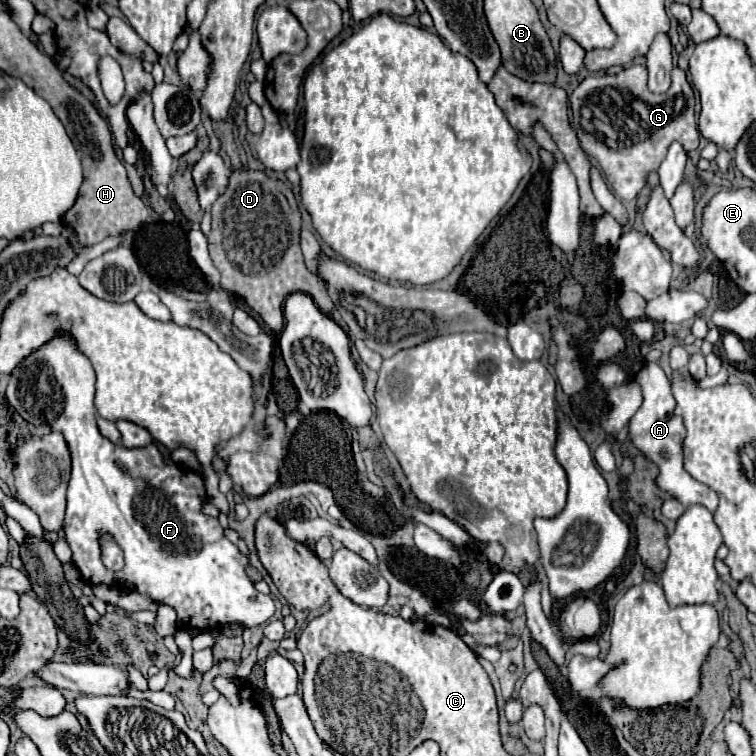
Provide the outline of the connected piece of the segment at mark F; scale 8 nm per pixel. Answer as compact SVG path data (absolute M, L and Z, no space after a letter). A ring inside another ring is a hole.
M56 332L44 346L34 350L16 370L12 370L6 400L30 424L48 424L52 430L64 434L72 452L72 476L67 488L67 506L64 518L66 542L72 550L72 562L88 584L106 584L112 588L130 588L150 596L158 604L168 604L178 612L178 626L184 630L194 628L220 628L238 622L246 628L268 622L274 614L270 596L260 594L246 576L248 558L224 536L216 518L202 514L200 506L206 498L202 476L182 470L176 464L166 466L164 456L156 444L128 450L116 448L96 428L94 408L94 368L80 352L76 340L68 332ZM110 536L124 552L126 566L120 572L108 570L100 558L100 538Z

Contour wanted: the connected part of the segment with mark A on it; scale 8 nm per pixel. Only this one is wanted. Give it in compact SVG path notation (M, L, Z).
M648 362L638 374L636 374L636 382L642 386L642 396L644 402L638 408L638 412L632 416L630 420L630 440L640 448L640 452L644 452L644 456L648 456L652 462L658 464L660 474L656 478L658 486L664 488L666 492L670 492L674 498L678 498L684 506L690 504L702 504L706 506L710 512L716 510L718 506L718 496L714 490L710 490L708 486L704 486L702 482L694 480L684 468L682 468L682 440L684 440L684 424L682 418L678 418L674 414L674 406L676 400L672 396L672 386L668 376L664 374L664 370L658 364Z

